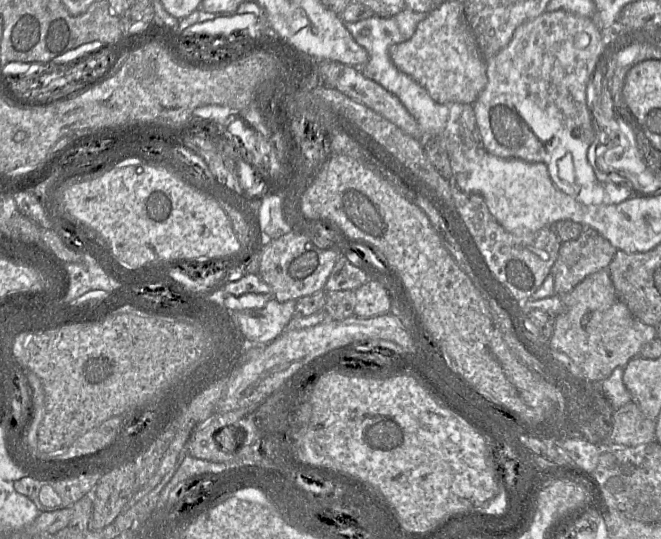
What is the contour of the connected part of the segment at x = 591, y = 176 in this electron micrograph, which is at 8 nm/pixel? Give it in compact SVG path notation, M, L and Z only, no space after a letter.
M557 10L554 12L545 11L540 16L519 26L515 30L510 42L495 56L487 59L488 82L473 104L483 149L489 154L503 159L520 159L526 162L544 163L547 166L550 178L556 187L585 205L619 204L620 202L629 199L630 196L625 187L626 185L615 184L613 182L601 183L598 181L592 166L587 160L588 149L594 140L594 129L587 106L586 89L596 66L605 51L606 46L602 39L601 29L591 17L579 16L564 10Z

